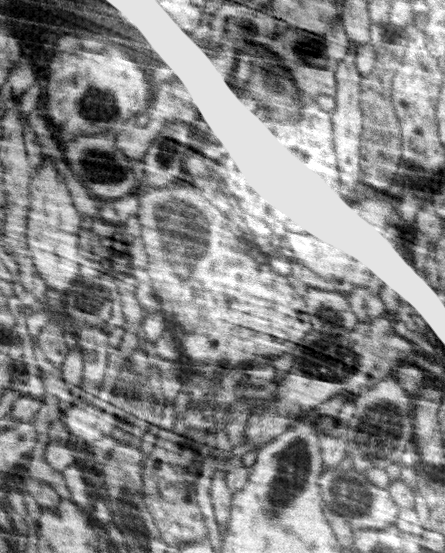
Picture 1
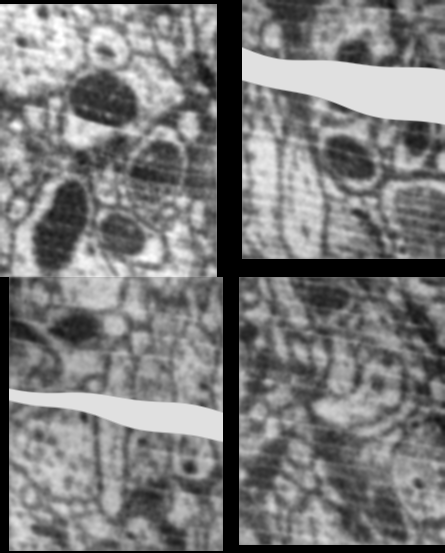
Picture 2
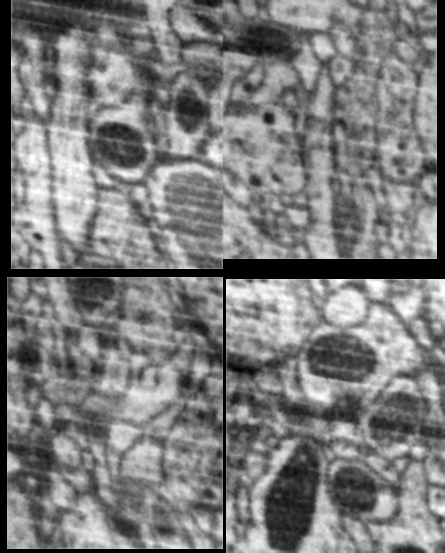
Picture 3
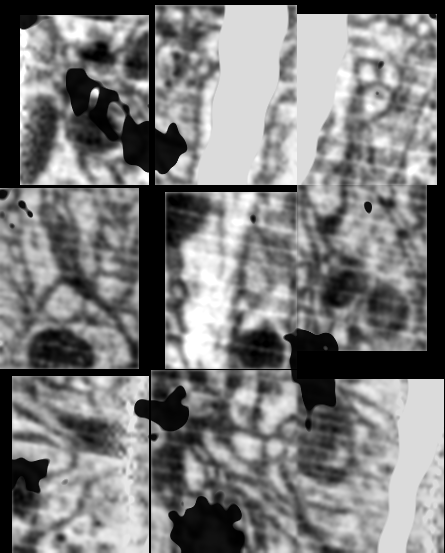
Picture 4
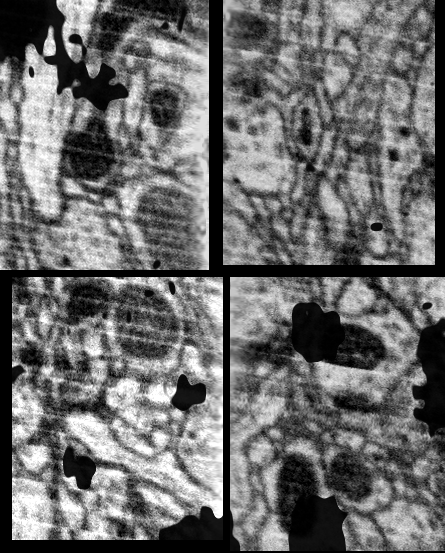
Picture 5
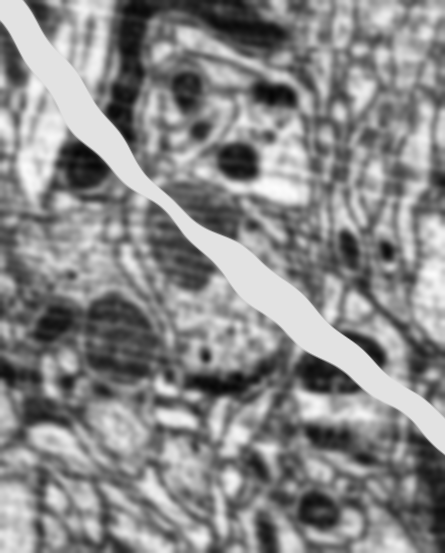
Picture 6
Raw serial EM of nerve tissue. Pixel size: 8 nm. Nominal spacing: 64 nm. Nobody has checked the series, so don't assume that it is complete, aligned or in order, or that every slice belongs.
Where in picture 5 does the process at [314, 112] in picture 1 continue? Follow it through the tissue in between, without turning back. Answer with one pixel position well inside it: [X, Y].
[243, 142]

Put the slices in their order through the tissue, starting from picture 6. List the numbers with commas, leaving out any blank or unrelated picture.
6, 5, 4, 3, 2, 1

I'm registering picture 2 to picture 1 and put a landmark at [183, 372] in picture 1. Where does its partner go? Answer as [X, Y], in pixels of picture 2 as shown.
[432, 361]

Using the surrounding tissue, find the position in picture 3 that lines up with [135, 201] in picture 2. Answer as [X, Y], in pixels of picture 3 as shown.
[372, 451]

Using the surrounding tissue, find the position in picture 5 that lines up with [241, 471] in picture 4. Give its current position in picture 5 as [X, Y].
[127, 461]

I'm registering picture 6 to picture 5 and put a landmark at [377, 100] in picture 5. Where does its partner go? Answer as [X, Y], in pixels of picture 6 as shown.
[402, 108]

